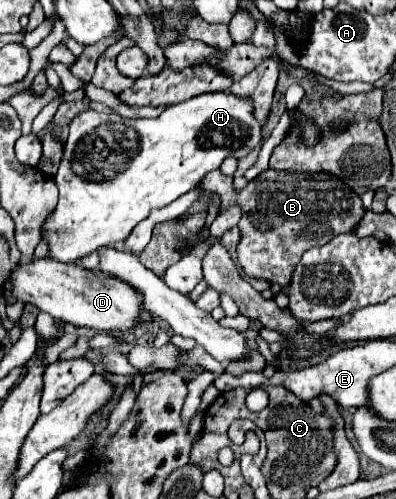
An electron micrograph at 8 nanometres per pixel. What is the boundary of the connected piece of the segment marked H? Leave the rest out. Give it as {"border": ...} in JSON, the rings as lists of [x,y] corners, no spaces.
{"border":[[[204,93],[204,95],[198,95],[198,97],[192,97],[184,103],[176,103],[172,107],[168,107],[160,117],[156,119],[126,119],[118,113],[96,113],[96,111],[82,111],[80,115],[76,115],[76,119],[72,119],[72,125],[70,125],[70,141],[66,141],[66,149],[64,149],[64,157],[60,161],[60,169],[58,169],[58,175],[56,175],[56,185],[60,189],[60,201],[56,205],[56,209],[50,213],[50,217],[42,223],[42,237],[44,241],[48,243],[48,257],[50,259],[58,259],[58,261],[64,261],[64,263],[78,263],[80,259],[84,259],[86,255],[90,255],[92,251],[100,249],[100,247],[106,247],[106,245],[112,245],[116,241],[124,241],[132,229],[144,221],[148,217],[148,213],[152,209],[158,209],[158,207],[166,207],[168,203],[176,201],[178,197],[182,197],[184,193],[188,193],[190,189],[194,189],[202,177],[208,173],[208,171],[214,171],[220,167],[220,163],[226,159],[226,157],[244,157],[246,153],[250,153],[258,141],[262,139],[260,137],[262,133],[262,127],[256,123],[254,115],[252,115],[252,103],[250,99],[240,99],[232,93]]]}

